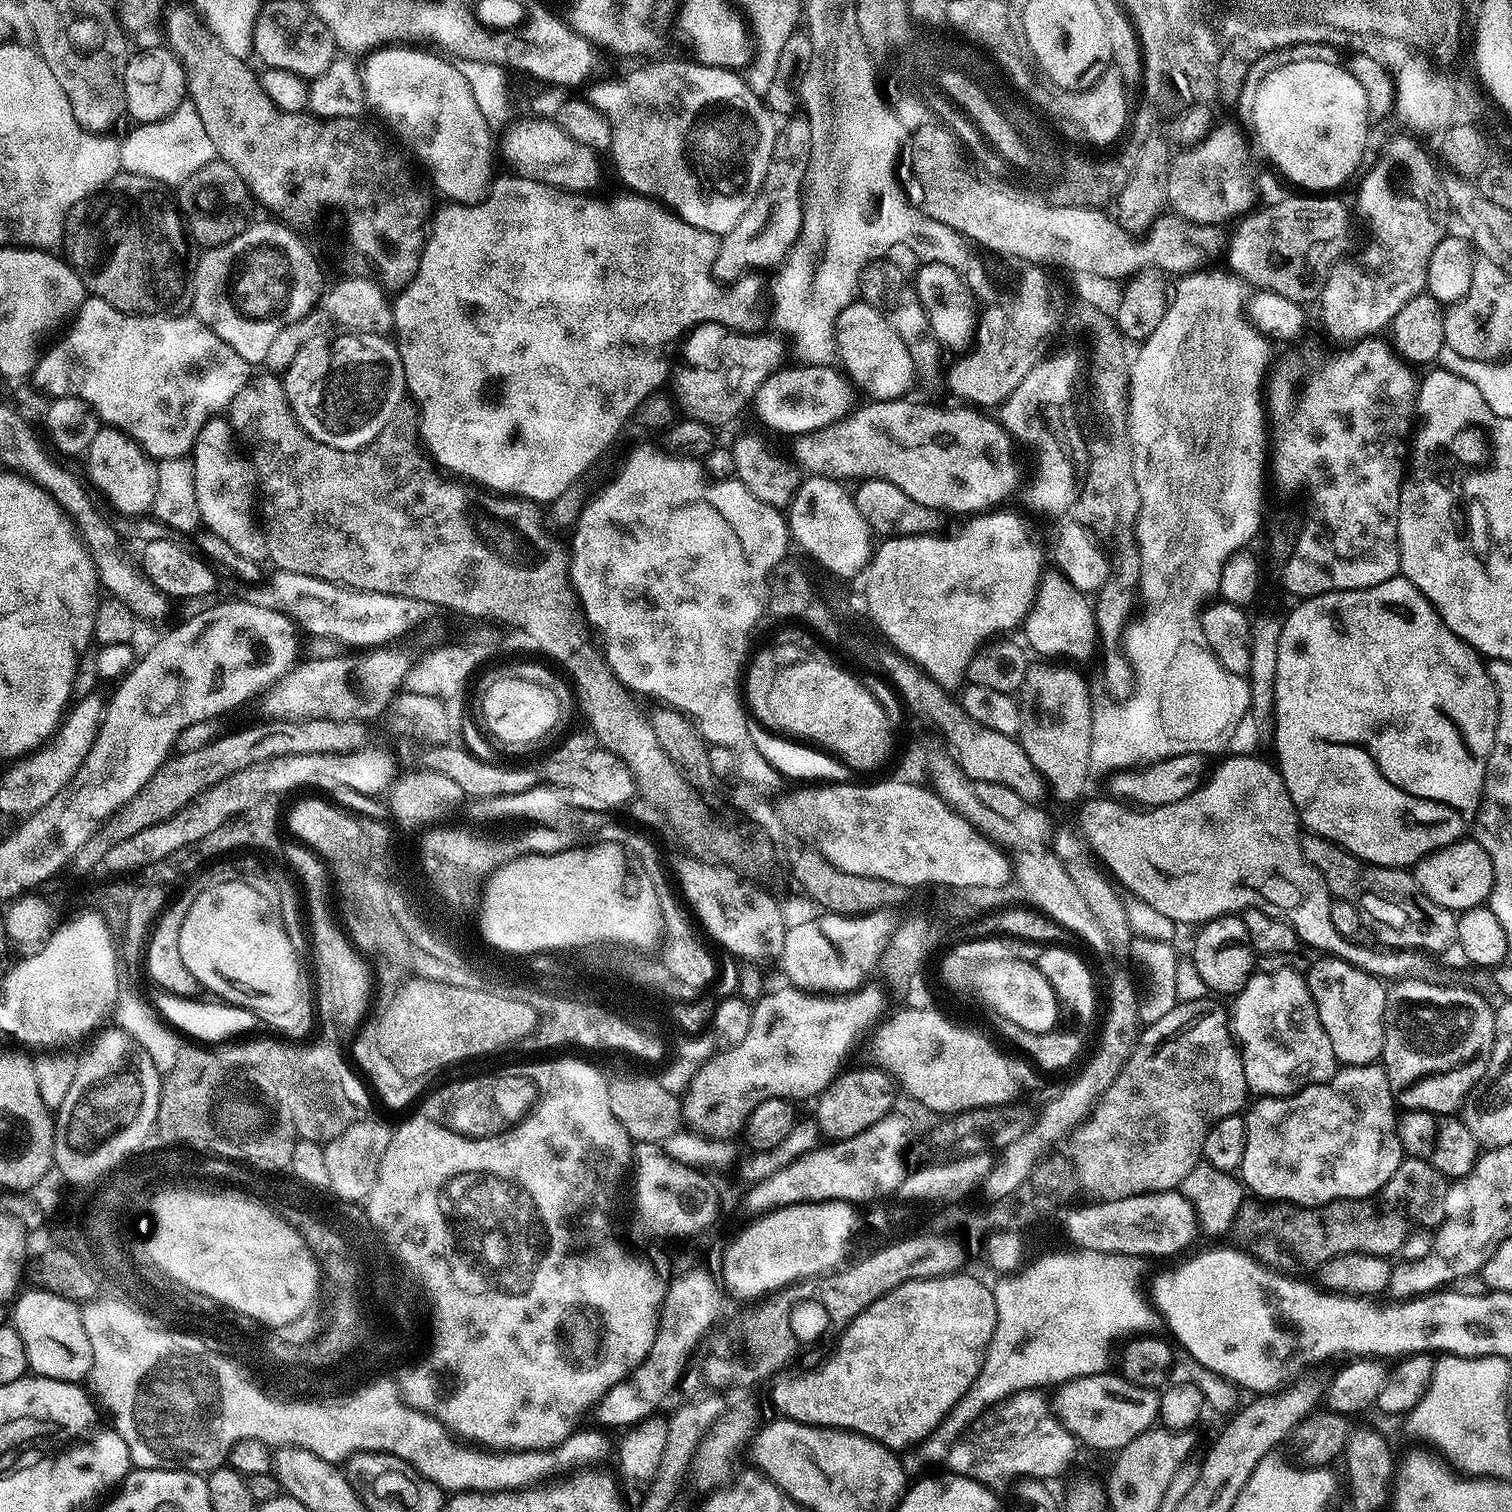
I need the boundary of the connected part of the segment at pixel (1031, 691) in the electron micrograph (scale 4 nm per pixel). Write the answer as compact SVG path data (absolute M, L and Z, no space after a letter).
M1064 662L1029 663L1024 684L1018 691L1021 716L1018 739L1030 762L1034 762L1044 777L1050 792L1060 800L1079 801L1085 795L1084 787L1090 780L1091 714L1094 700L1088 697L1087 682L1072 668L1075 667Z

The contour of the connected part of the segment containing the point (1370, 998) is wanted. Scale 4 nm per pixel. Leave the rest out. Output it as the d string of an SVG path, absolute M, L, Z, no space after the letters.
M1316 958L1306 971L1308 989L1312 995L1314 1006L1318 1010L1318 1018L1326 1030L1326 1038L1330 1038L1330 1046L1334 1046L1334 1054L1341 1065L1362 1068L1366 1064L1377 1063L1384 1055L1384 1011L1388 1001L1388 988L1385 981L1378 976L1363 972L1348 961L1335 958Z

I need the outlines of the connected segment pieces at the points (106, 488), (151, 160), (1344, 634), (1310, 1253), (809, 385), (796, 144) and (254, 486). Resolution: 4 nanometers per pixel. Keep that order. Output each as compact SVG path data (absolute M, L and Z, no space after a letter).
M111 426L100 427L86 451L87 458L93 486L104 492L123 517L141 517L153 507L159 490L157 461L127 433Z
M187 98L166 119L158 123L137 125L123 139L120 148L123 171L150 177L172 188L184 184L186 178L190 178L190 175L197 173L216 157L213 143L206 135L202 120L198 118L195 104Z
M1402 574L1390 578L1386 582L1379 582L1378 586L1370 586L1364 589L1346 590L1345 592L1322 593L1321 596L1312 596L1308 599L1301 599L1296 609L1284 616L1281 630L1281 638L1278 642L1278 668L1276 682L1276 731L1274 741L1274 751L1276 757L1274 763L1280 769L1280 776L1284 780L1286 790L1290 794L1290 798L1296 807L1296 814L1300 817L1301 825L1305 829L1308 828L1312 832L1317 832L1324 840L1333 840L1333 845L1339 846L1343 851L1350 853L1351 856L1357 856L1359 860L1363 860L1365 864L1376 864L1379 868L1402 868L1411 869L1424 856L1428 856L1431 852L1436 852L1439 848L1445 848L1447 844L1454 844L1457 840L1465 835L1464 832L1473 827L1476 811L1480 808L1480 795L1484 793L1484 779L1486 778L1486 766L1490 758L1490 750L1494 746L1494 734L1498 726L1498 710L1500 703L1498 702L1498 694L1496 687L1492 684L1492 679L1488 673L1485 661L1475 648L1471 648L1466 641L1458 638L1446 626L1446 622L1442 622L1442 618L1436 612L1436 606L1431 604L1428 599L1418 590L1418 586L1414 586Z
M1406 1158L1398 1170L1394 1170L1390 1182L1383 1184L1371 1198L1331 1200L1315 1206L1289 1202L1269 1206L1264 1202L1252 1202L1256 1204L1249 1203L1239 1213L1238 1228L1240 1224L1240 1232L1248 1243L1247 1251L1273 1270L1316 1270L1330 1258L1355 1252L1392 1258L1395 1252L1403 1249L1410 1235L1408 1220L1424 1220L1435 1204L1437 1207L1440 1182L1441 1174L1427 1159Z
M825 364L788 367L781 366L771 372L766 382L762 382L762 386L758 386L756 391L754 409L756 408L757 418L766 427L781 432L787 438L795 438L803 432L813 432L822 426L830 426L852 411L854 388L843 371Z
M793 115L785 124L788 125L785 128L783 125L776 133L774 154L770 158L760 193L754 198L750 210L738 218L734 230L730 230L719 241L712 263L712 274L721 282L739 281L743 277L740 275L751 268L775 269L785 263L788 253L796 245L804 213L802 187L808 173L812 139L807 116Z
M213 418L204 423L192 446L190 459L200 524L208 527L205 529L211 535L222 538L222 542L226 542L234 554L247 560L264 562L268 560L266 538L258 523L257 513L256 516L252 513L252 507L258 504L258 477L251 459L245 453L243 456L235 443L237 441L227 419Z

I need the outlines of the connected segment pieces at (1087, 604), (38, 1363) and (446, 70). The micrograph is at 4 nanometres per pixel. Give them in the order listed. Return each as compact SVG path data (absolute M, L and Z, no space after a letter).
M1048 570L1041 575L1032 608L1024 617L1023 632L1028 639L1027 647L1036 651L1040 658L1065 658L1070 662L1088 660L1098 648L1093 601L1079 592L1059 570Z
M29 1287L27 1291L15 1297L10 1308L10 1324L18 1338L22 1338L29 1369L51 1380L83 1381L83 1376L85 1379L92 1370L92 1351L86 1326L82 1326L80 1305L42 1288Z
M416 46L377 48L367 53L365 60L368 61L362 64L362 75L367 107L388 120L389 126L412 147L411 155L416 155L428 167L436 183L435 191L440 191L445 196L443 199L453 204L477 204L483 200L494 179L494 132L489 128L486 118L482 118L482 110L478 110L478 102L474 102L474 94L470 91L470 82L462 78L459 67L435 51L421 50Z

